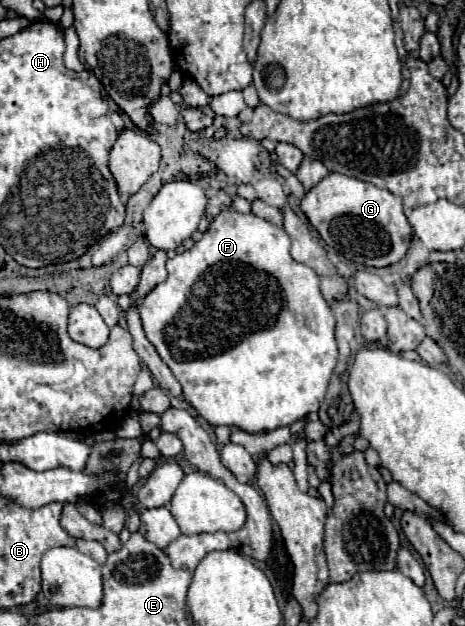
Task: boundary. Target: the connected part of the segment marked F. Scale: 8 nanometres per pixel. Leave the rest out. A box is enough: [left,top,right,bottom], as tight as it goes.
[138,210,338,432]

